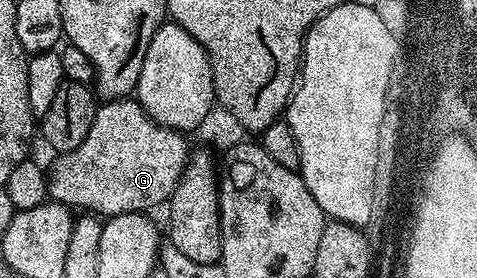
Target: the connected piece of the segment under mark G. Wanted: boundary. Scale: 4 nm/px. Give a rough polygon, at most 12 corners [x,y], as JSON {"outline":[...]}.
{"outline":[[136,98],[102,102],[48,164],[48,198],[101,217],[168,204],[191,154]]}

